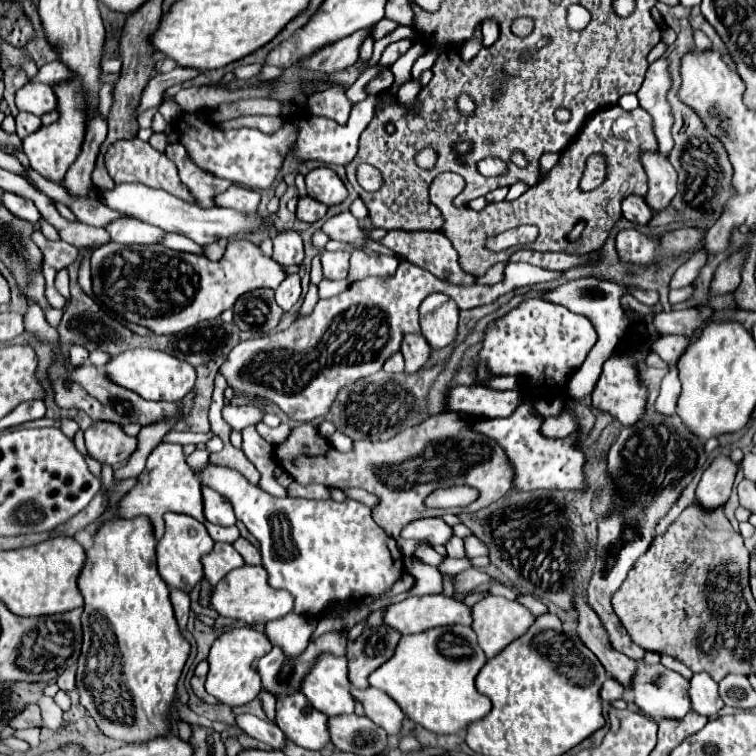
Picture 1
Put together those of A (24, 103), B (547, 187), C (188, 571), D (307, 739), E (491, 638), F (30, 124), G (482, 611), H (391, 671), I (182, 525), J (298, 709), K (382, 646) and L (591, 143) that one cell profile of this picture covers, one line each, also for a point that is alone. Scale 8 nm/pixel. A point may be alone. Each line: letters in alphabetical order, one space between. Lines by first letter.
A
B L
C I
D J
E G
F
H
K

